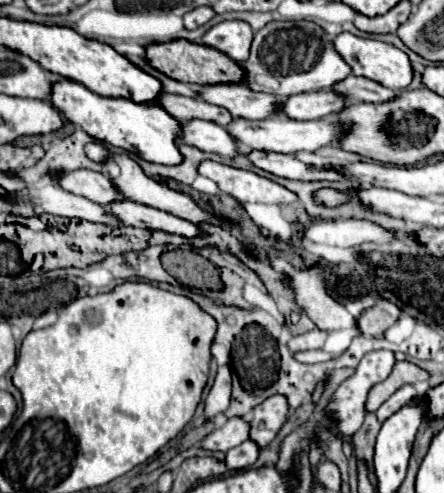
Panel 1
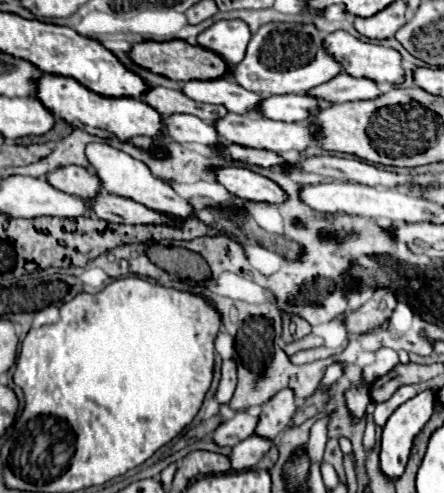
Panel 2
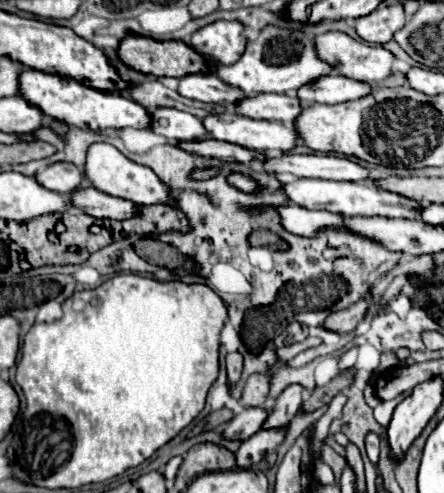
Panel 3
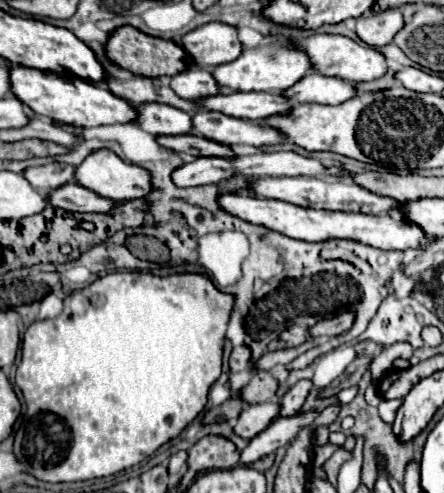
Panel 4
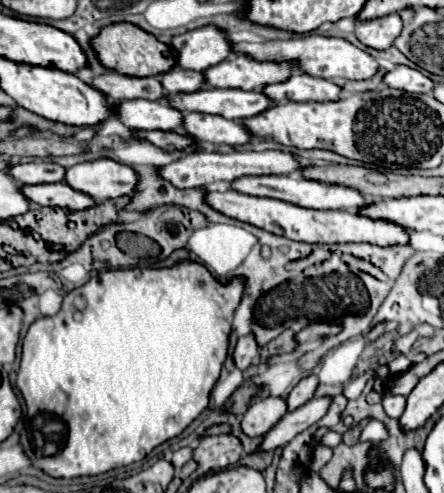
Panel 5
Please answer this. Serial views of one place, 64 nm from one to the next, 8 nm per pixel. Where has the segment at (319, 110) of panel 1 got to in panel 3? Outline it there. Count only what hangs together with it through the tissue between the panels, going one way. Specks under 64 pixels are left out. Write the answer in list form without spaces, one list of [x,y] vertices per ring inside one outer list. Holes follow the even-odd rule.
[[[272,94],[272,96],[250,96],[234,104],[234,112],[254,118],[254,120],[280,120],[294,122],[300,114],[302,106],[296,96],[288,94]]]

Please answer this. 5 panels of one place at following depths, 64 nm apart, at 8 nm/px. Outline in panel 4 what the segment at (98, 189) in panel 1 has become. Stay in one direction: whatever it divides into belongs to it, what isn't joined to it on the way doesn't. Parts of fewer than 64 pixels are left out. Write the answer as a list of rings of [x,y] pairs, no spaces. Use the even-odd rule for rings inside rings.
[[[52,162],[46,166],[30,166],[22,172],[22,176],[38,190],[38,192],[50,192],[70,180],[74,180],[74,166]]]

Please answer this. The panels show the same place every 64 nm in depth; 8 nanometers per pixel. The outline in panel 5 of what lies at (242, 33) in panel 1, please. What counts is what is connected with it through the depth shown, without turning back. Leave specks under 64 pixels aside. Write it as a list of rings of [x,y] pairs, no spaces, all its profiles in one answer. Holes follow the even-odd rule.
[[[204,26],[174,36],[170,48],[178,54],[176,64],[180,68],[198,70],[198,72],[226,60],[232,52],[228,36],[214,26]]]

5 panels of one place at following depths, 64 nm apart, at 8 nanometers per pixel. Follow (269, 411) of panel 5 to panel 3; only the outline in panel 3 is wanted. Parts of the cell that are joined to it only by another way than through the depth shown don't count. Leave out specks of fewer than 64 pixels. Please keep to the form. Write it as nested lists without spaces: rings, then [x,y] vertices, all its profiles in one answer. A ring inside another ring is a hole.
[[[246,408],[232,418],[232,422],[224,428],[224,436],[232,440],[248,440],[252,434],[262,430],[264,420],[268,418],[266,408]]]

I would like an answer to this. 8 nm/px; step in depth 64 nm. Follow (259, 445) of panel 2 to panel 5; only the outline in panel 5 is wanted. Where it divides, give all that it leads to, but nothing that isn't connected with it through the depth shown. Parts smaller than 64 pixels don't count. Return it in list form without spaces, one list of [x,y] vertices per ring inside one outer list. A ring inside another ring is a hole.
[[[320,396],[320,398],[312,398],[308,404],[302,404],[300,408],[288,412],[266,436],[262,442],[260,450],[276,450],[284,444],[288,444],[298,432],[310,428],[312,424],[316,424],[330,408],[332,404],[332,396]]]

